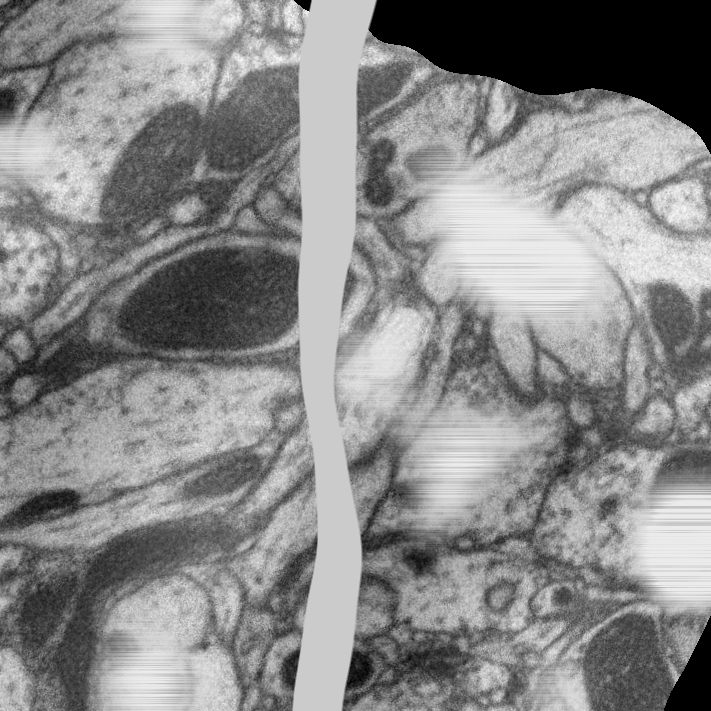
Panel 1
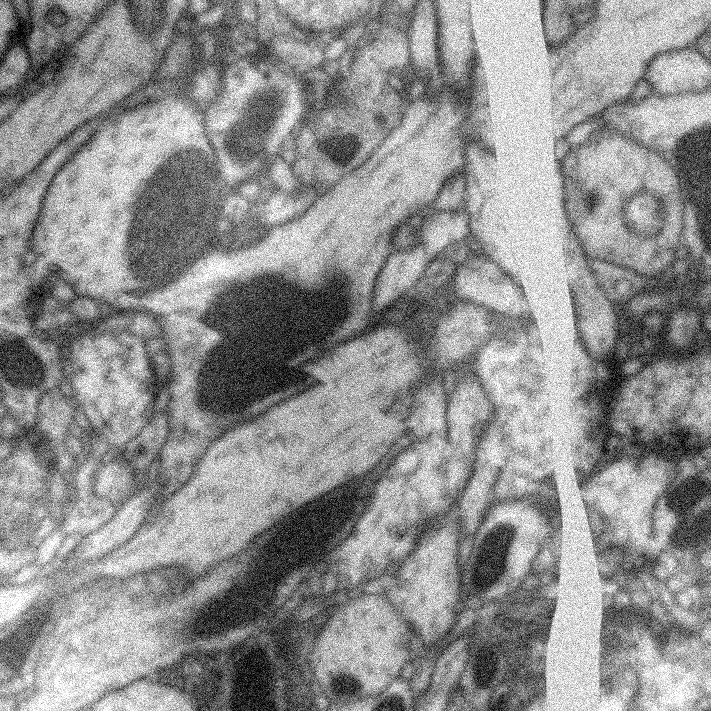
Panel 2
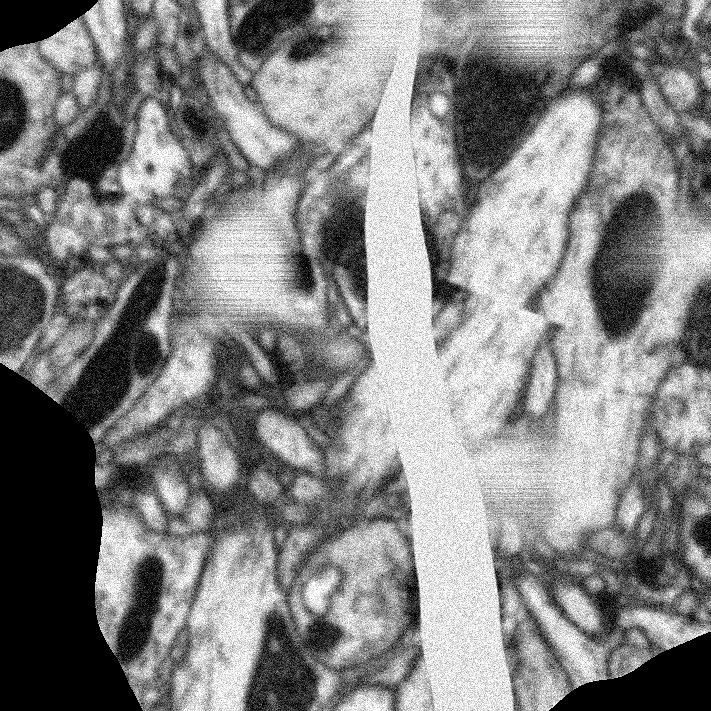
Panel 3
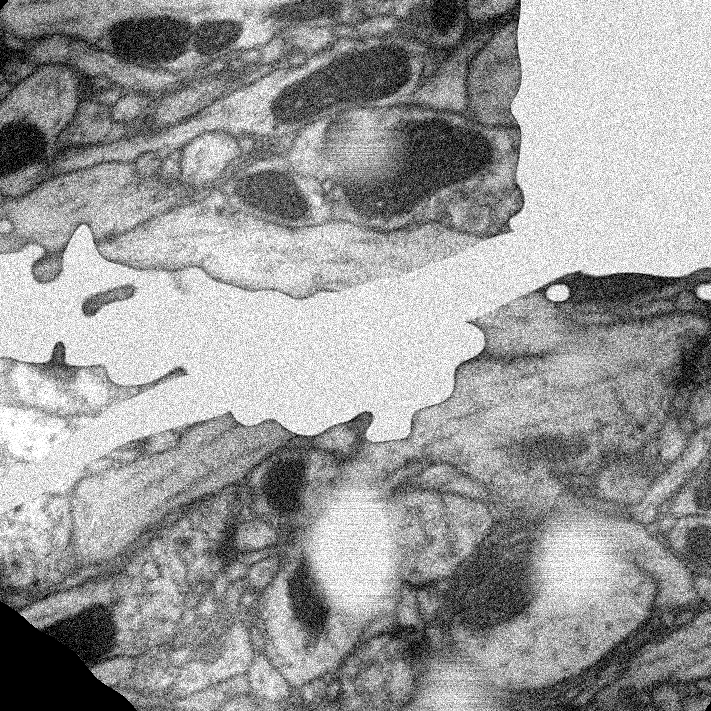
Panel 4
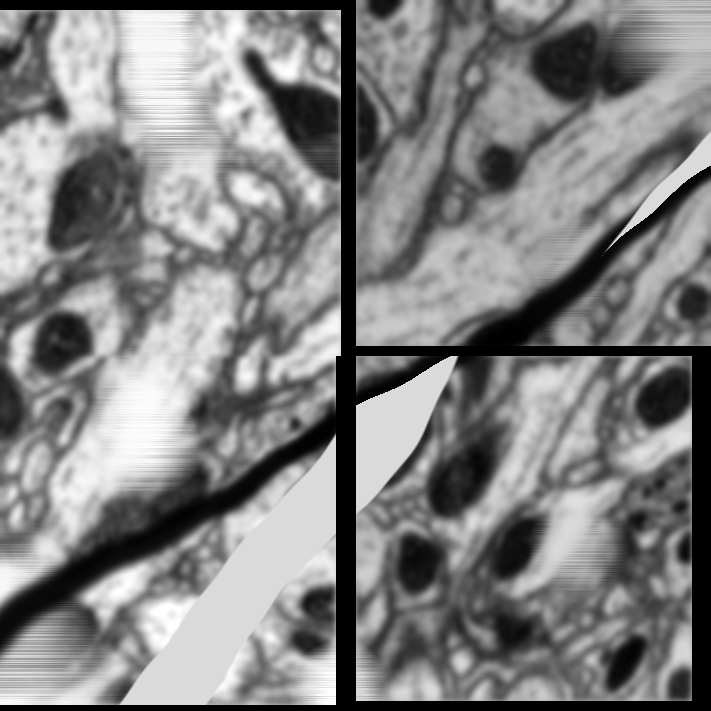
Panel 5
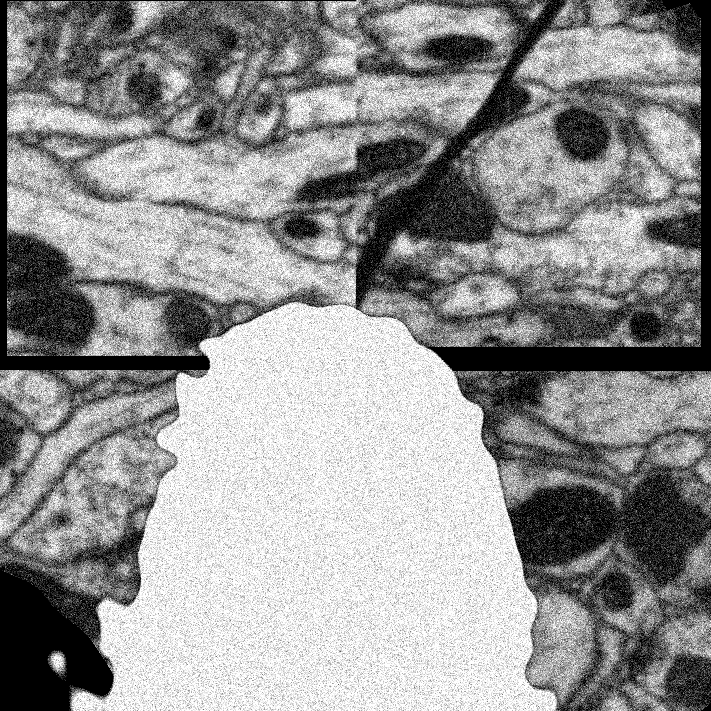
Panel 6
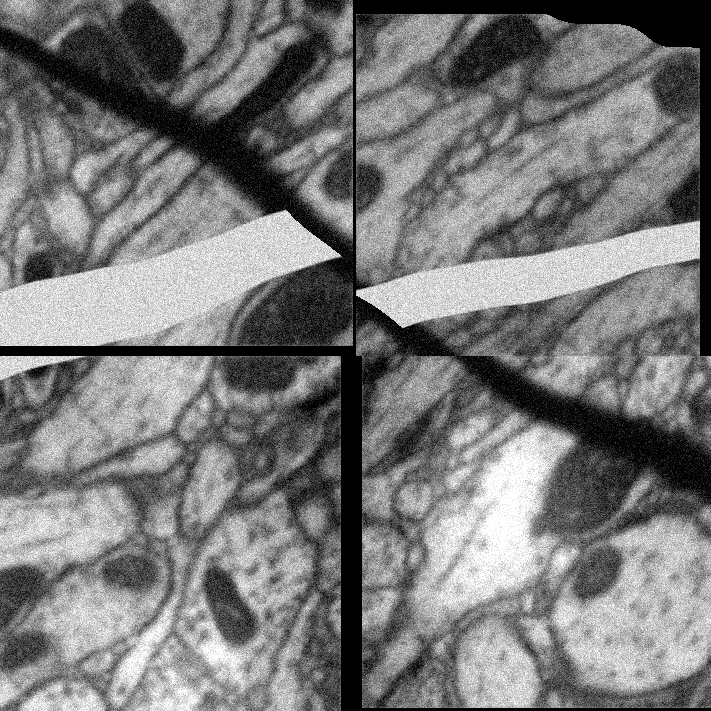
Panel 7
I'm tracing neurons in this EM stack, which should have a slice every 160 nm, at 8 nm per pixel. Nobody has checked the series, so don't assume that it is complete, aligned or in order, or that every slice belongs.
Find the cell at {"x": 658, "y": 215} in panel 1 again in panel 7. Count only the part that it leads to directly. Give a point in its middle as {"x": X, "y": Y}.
{"x": 72, "y": 703}

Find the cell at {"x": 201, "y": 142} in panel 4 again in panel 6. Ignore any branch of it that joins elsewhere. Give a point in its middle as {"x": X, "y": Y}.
{"x": 257, "y": 122}

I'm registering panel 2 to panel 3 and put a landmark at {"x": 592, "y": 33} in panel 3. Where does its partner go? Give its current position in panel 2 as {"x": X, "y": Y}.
{"x": 147, "y": 584}

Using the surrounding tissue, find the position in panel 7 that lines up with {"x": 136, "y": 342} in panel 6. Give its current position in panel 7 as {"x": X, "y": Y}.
{"x": 99, "y": 624}

